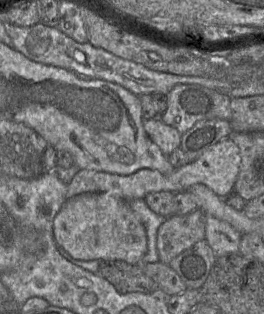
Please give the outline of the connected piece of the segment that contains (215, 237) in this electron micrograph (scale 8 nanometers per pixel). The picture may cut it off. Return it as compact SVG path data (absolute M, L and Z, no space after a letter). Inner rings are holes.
M205 215L205 239L216 258L239 253L242 234L228 222Z

